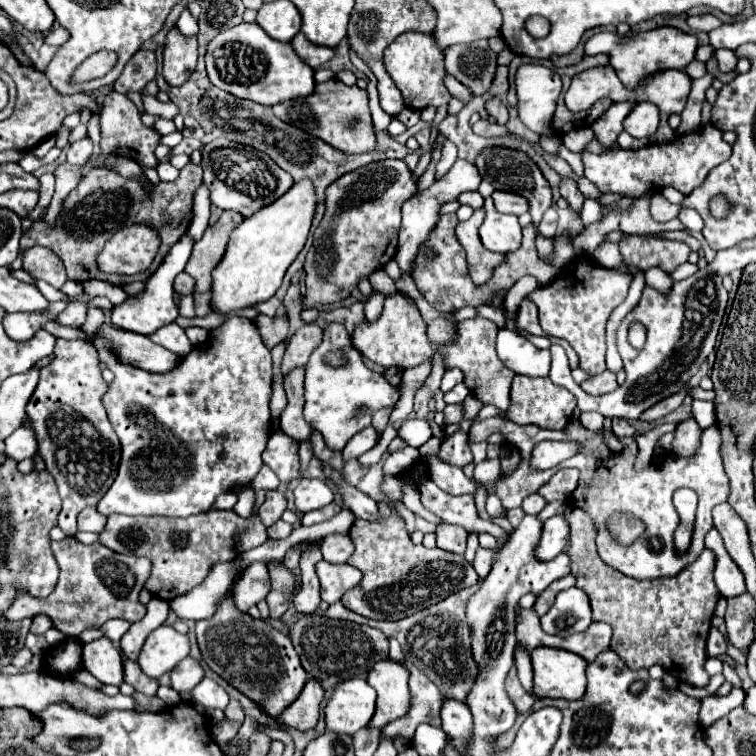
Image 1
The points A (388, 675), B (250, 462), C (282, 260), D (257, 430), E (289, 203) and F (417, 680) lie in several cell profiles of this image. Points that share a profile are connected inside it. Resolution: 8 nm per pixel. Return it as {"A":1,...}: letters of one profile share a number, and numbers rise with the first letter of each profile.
{"A":1,"B":2,"C":3,"D":2,"E":3,"F":4}

